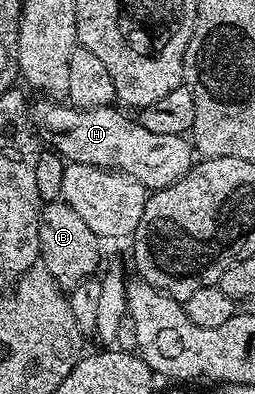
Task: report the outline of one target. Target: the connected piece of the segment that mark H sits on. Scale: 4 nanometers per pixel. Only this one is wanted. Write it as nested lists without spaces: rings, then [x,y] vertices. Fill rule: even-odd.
[[[39,97],[39,100],[32,102],[30,104],[31,108],[31,120],[35,122],[36,128],[45,136],[47,134],[47,139],[52,143],[50,145],[56,152],[59,153],[66,160],[67,163],[80,163],[81,165],[91,165],[95,167],[100,167],[106,169],[108,172],[119,171],[123,175],[128,175],[129,177],[133,177],[137,181],[141,181],[141,185],[145,188],[150,189],[152,192],[159,191],[163,187],[168,187],[169,185],[173,185],[178,179],[181,177],[185,177],[185,173],[189,173],[193,166],[193,158],[191,159],[191,155],[193,156],[193,147],[190,142],[184,136],[181,135],[166,135],[165,133],[149,133],[149,129],[145,129],[140,123],[138,123],[134,118],[131,119],[124,113],[122,110],[115,111],[116,108],[114,106],[109,107],[76,107],[74,105],[66,105],[67,107],[62,107],[62,102],[56,101],[51,97]]]

